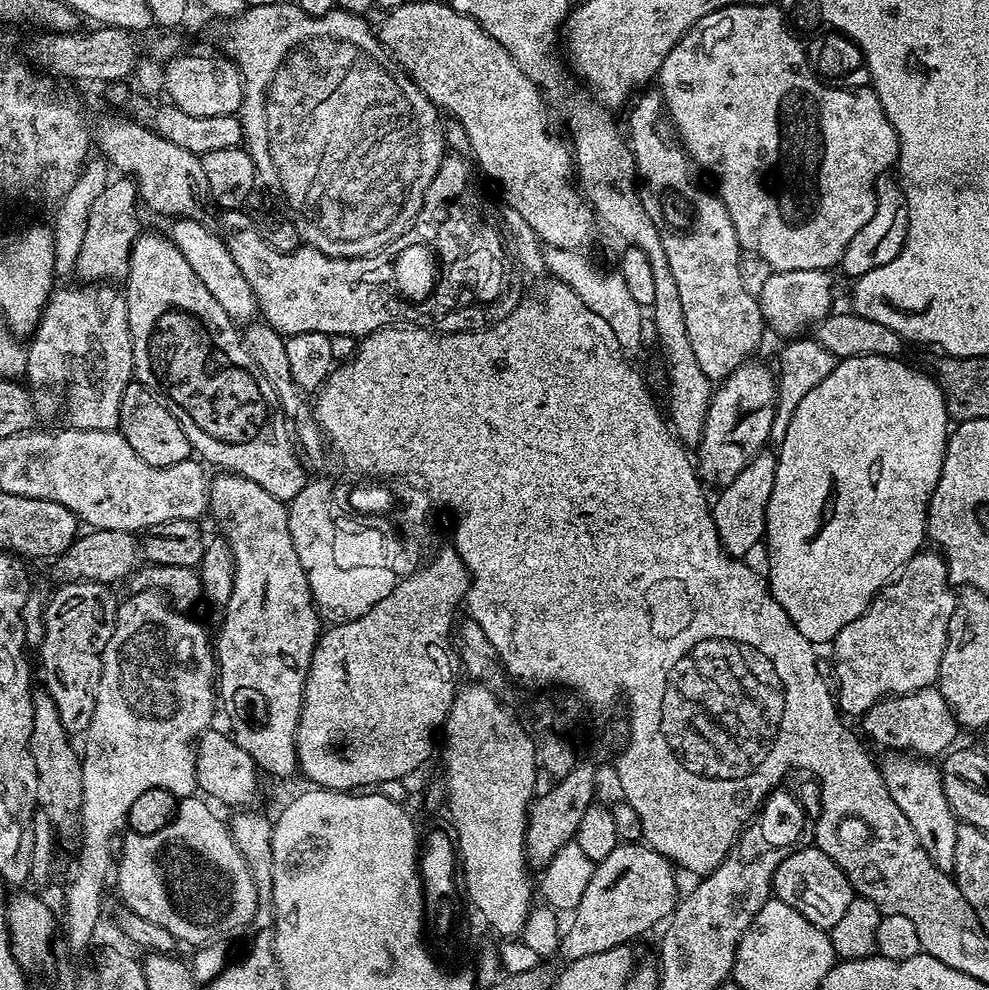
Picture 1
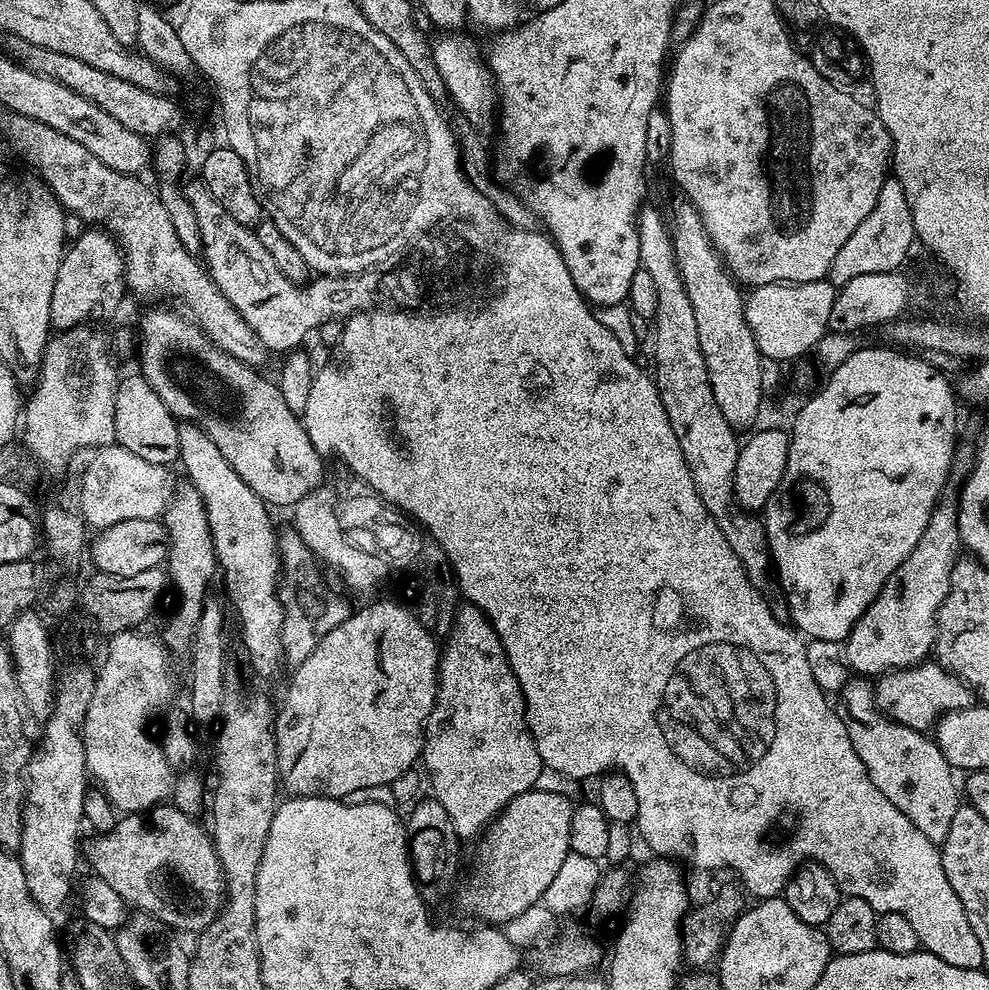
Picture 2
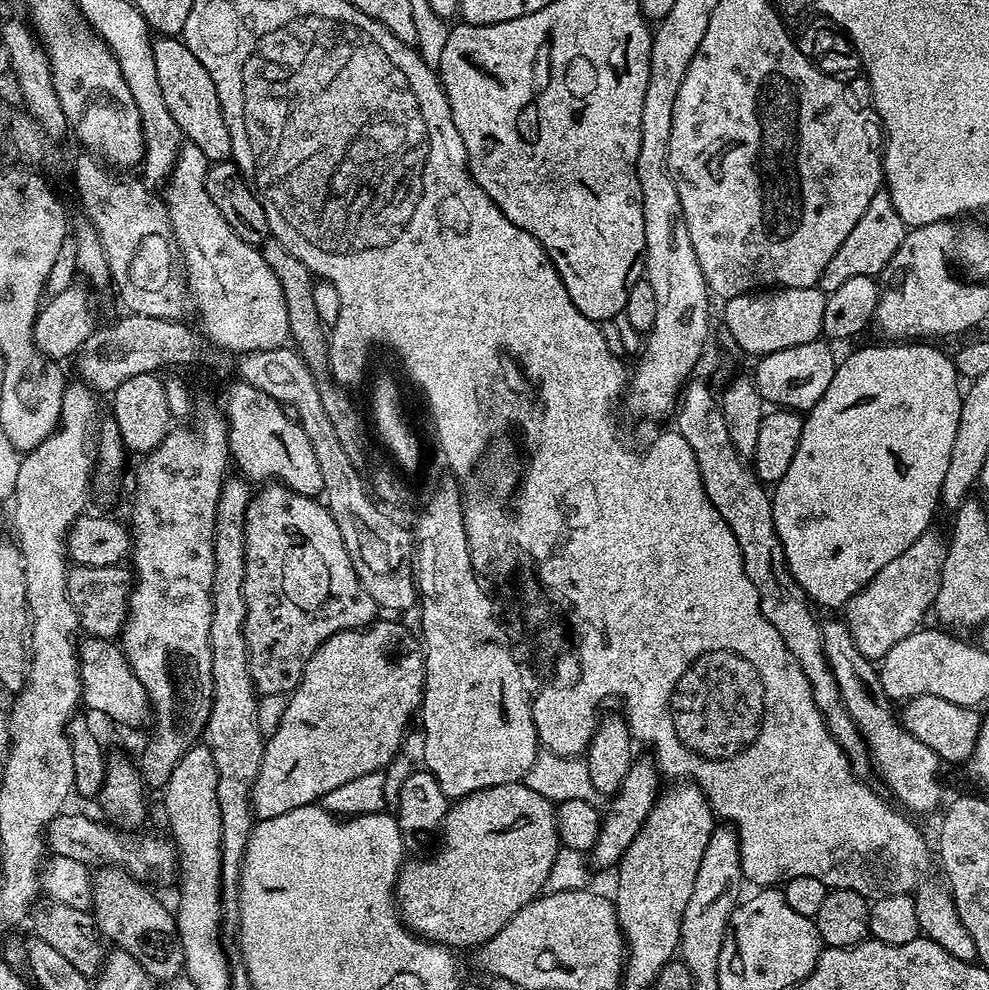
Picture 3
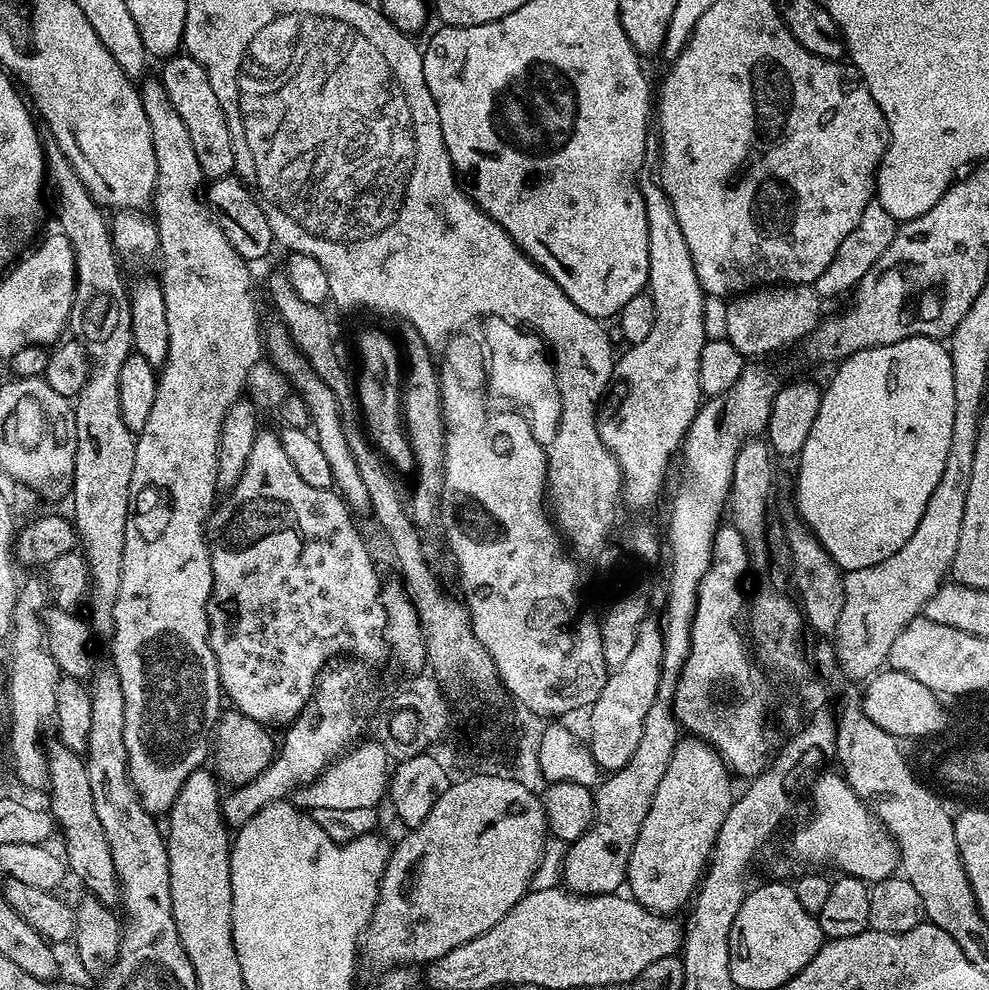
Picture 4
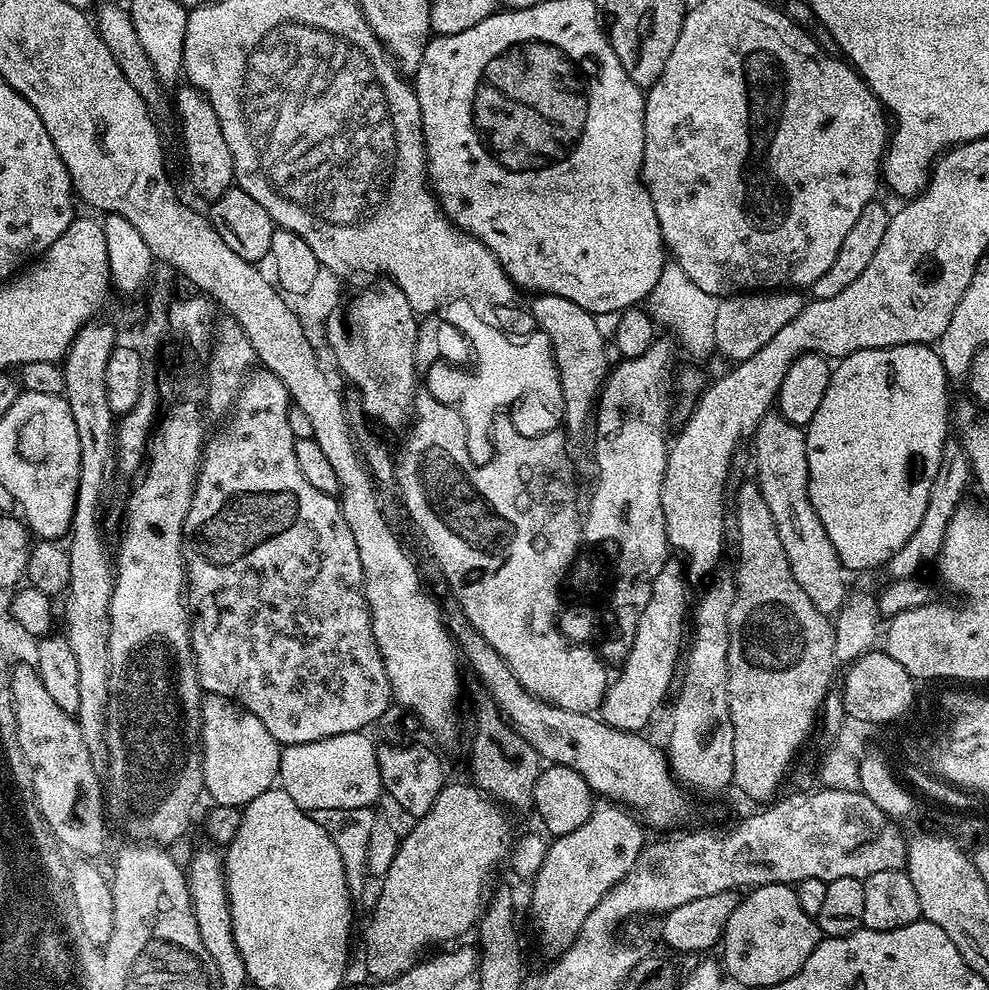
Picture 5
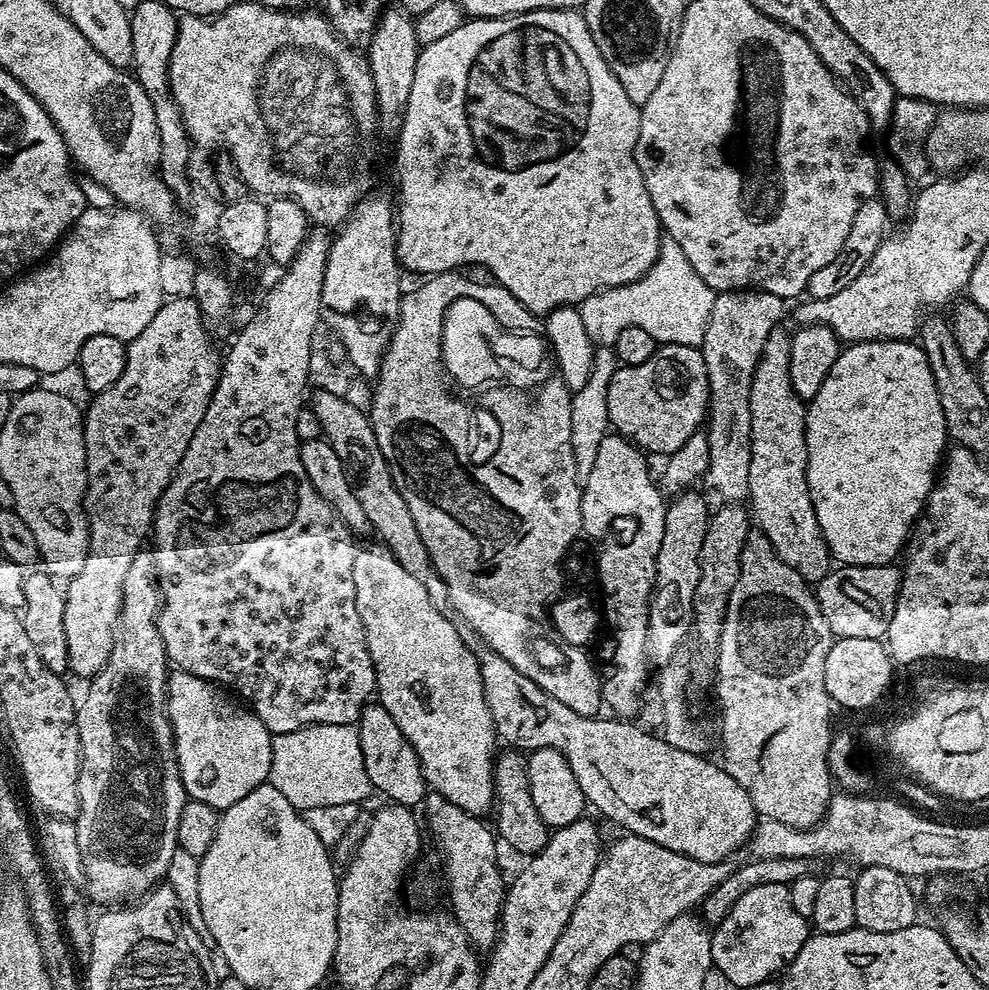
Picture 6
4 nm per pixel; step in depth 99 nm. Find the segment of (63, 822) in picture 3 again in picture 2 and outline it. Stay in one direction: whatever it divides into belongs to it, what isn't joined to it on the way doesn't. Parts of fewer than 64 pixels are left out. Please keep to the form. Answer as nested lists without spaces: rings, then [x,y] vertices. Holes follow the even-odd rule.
[[[169,810],[157,824],[147,824],[140,814],[124,814],[117,819],[109,833],[93,835],[82,852],[88,855],[88,864],[93,868],[95,879],[106,882],[116,890],[128,906],[141,908],[141,913],[161,920],[169,929],[199,934],[216,920],[216,915],[224,906],[224,872],[218,862],[218,854],[212,845],[211,835],[191,815],[177,810]]]

